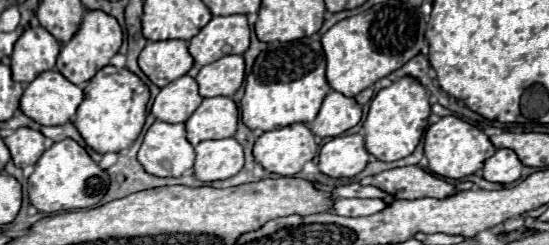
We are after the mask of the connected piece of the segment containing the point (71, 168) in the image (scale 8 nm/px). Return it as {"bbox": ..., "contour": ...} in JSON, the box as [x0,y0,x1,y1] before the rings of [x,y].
{"bbox":[28,139,108,215],"contour":[[[64,139],[52,143],[34,165],[34,173],[28,179],[28,197],[40,213],[52,215],[62,211],[98,207],[108,191],[108,185],[108,173],[92,161],[86,149],[80,147],[74,139]]]}

